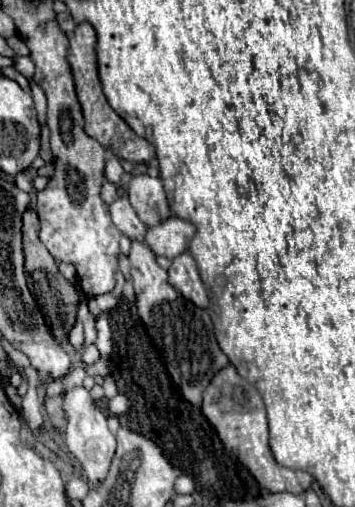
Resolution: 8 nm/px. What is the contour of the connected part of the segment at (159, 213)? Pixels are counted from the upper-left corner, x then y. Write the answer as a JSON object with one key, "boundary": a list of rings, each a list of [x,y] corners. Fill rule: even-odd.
{"boundary":[[[135,175],[129,181],[127,195],[129,195],[131,207],[137,211],[139,219],[145,225],[161,223],[163,219],[171,217],[161,179],[155,179],[149,175]]]}

